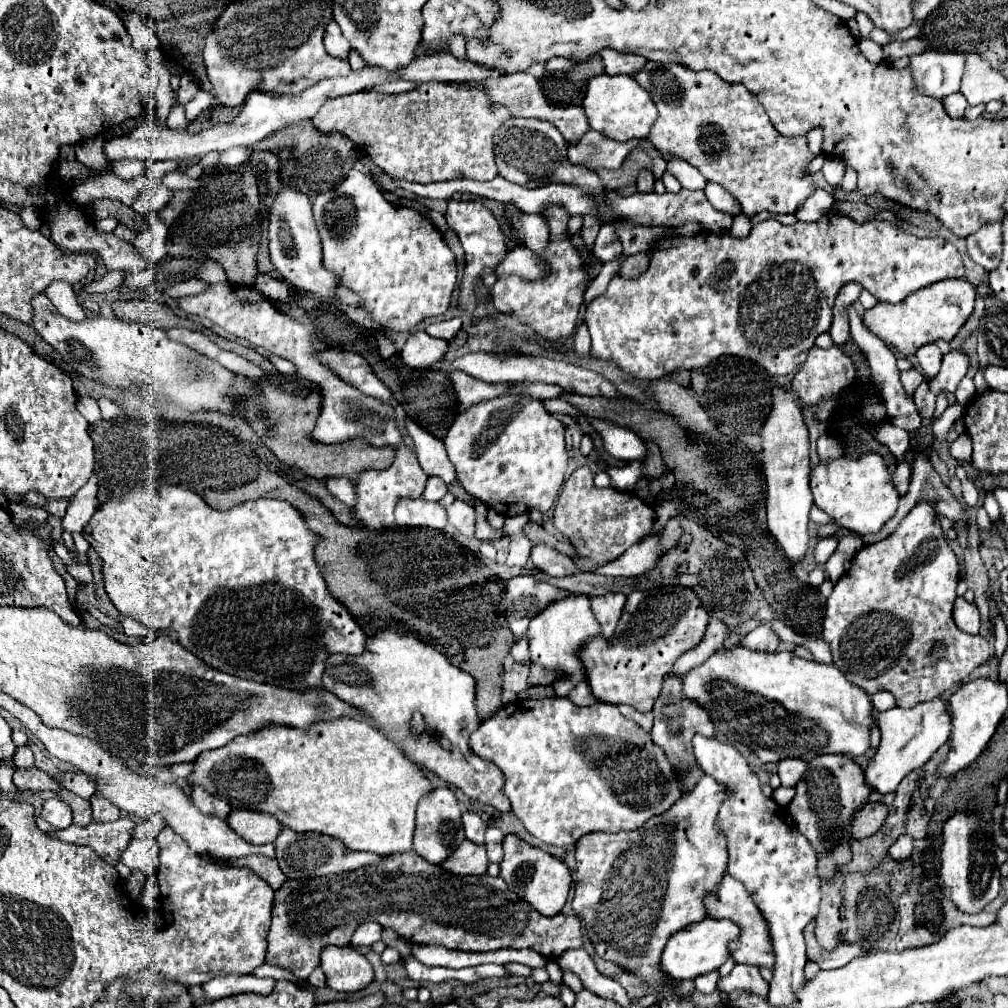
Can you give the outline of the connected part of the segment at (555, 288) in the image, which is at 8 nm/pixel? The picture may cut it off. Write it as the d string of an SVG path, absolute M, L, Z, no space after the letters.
M549 205L541 215L545 217L549 227L549 245L547 249L539 251L537 257L545 265L547 273L535 281L529 281L519 275L509 275L493 285L491 295L493 305L499 313L511 315L519 323L533 327L533 331L547 341L559 341L575 329L577 313L583 303L583 295L589 287L591 275L585 271L585 261L581 259L577 247L571 243L571 235L567 231L567 209L563 205Z

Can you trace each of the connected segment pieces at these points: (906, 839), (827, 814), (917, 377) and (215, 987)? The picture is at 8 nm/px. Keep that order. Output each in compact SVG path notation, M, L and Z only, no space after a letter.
M901 835L893 845L891 845L891 851L889 855L895 859L895 861L905 861L911 857L911 851L913 851L913 839L909 835Z
M847 755L815 757L807 763L805 777L797 783L795 789L797 795L789 803L789 815L793 817L797 829L809 839L809 843L819 853L819 877L831 879L837 867L851 861L849 823L853 813L865 805L871 793L863 781L863 769Z
M909 369L909 371L903 371L903 373L901 373L901 383L903 383L903 387L907 389L909 395L913 395L915 387L917 387L921 381L923 381L923 375L921 375L917 369Z
M217 975L215 979L211 979L203 985L203 993L211 1001L229 997L229 995L237 995L237 993L249 993L249 991L267 995L273 991L275 983L277 981L271 977L261 979L255 975Z

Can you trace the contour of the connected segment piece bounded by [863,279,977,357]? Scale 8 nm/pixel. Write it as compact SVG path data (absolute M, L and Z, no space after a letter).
M945 279L943 283L933 283L923 291L911 293L907 299L903 299L903 303L877 303L875 307L865 311L863 323L885 343L893 345L905 357L911 357L919 347L935 343L937 339L945 339L949 343L973 313L975 295L975 287L969 281Z

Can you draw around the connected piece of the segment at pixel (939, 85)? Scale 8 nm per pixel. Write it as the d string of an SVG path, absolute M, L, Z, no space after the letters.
M929 51L911 57L911 71L921 93L931 97L947 97L959 91L963 73L963 57L957 53Z

